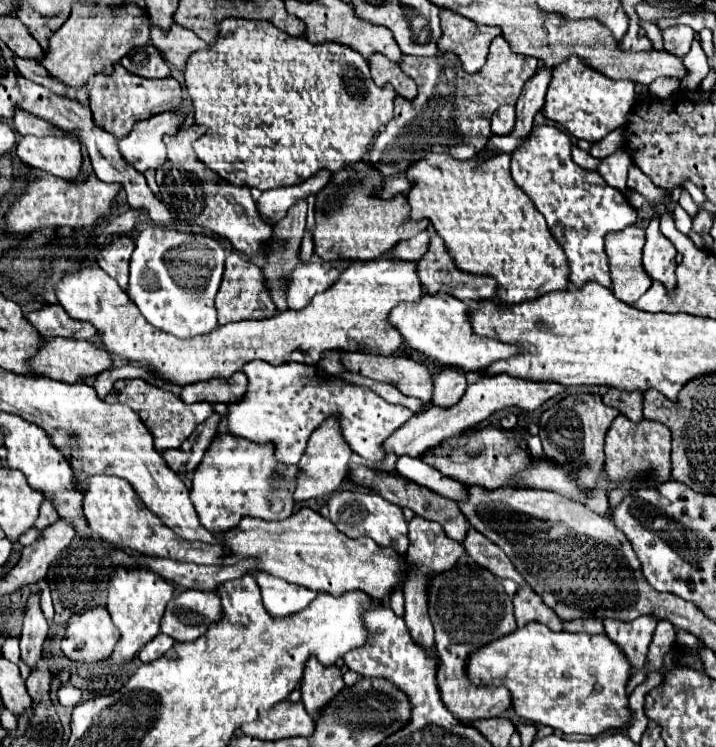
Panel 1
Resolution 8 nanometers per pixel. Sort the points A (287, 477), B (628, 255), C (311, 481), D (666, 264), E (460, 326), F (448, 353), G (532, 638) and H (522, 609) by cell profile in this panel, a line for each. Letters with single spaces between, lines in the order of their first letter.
A
B
C
D
E F
G
H

